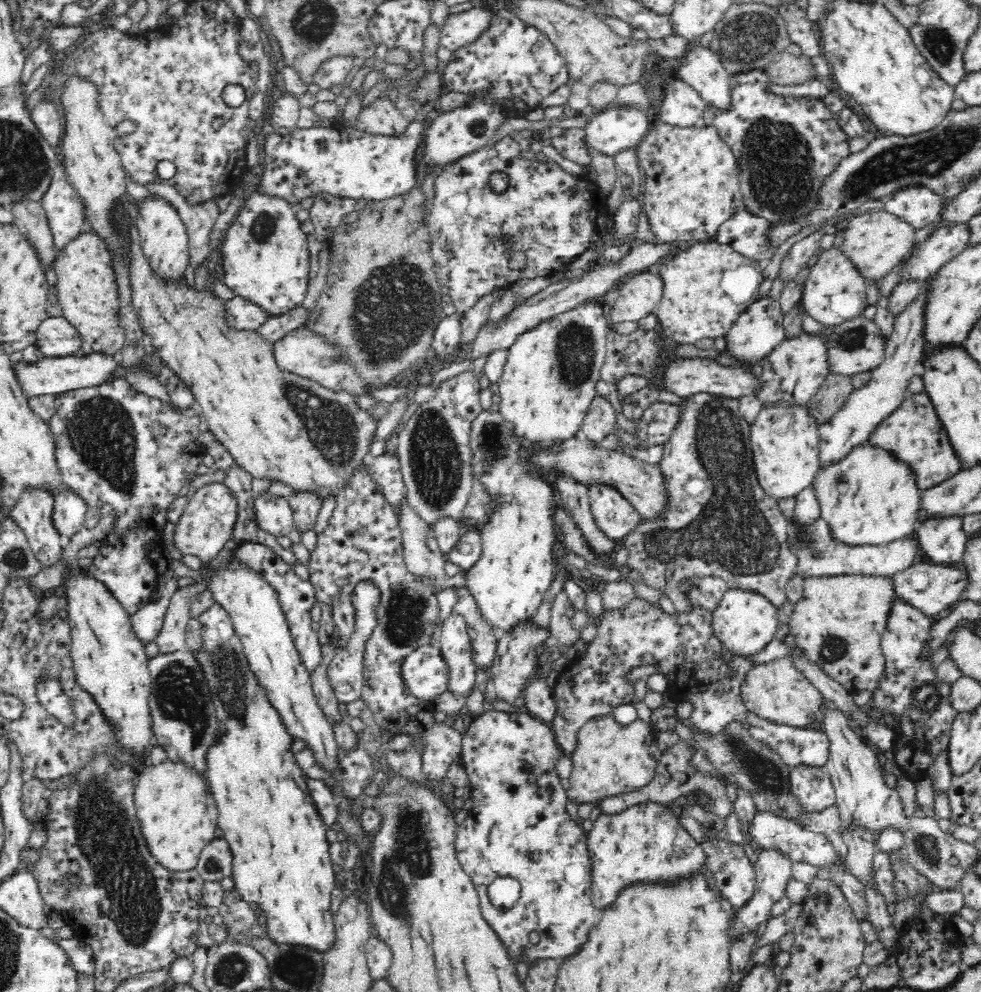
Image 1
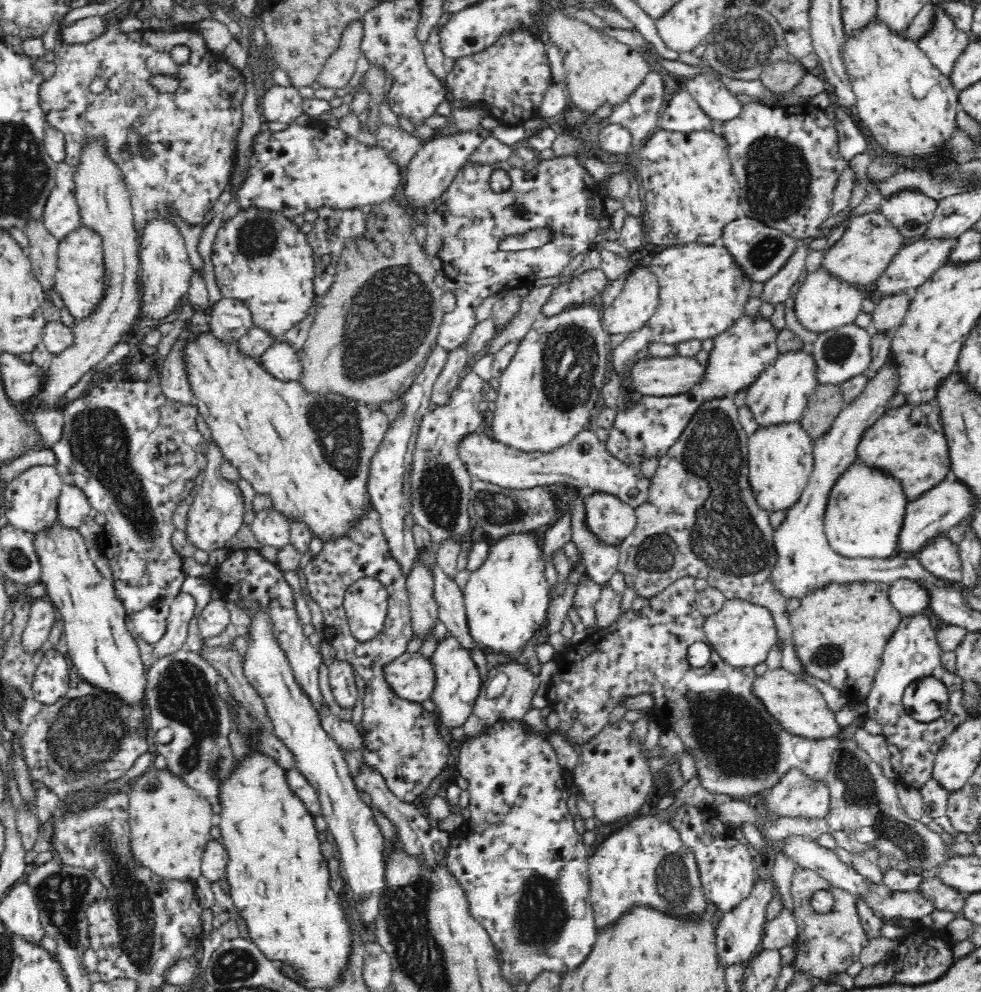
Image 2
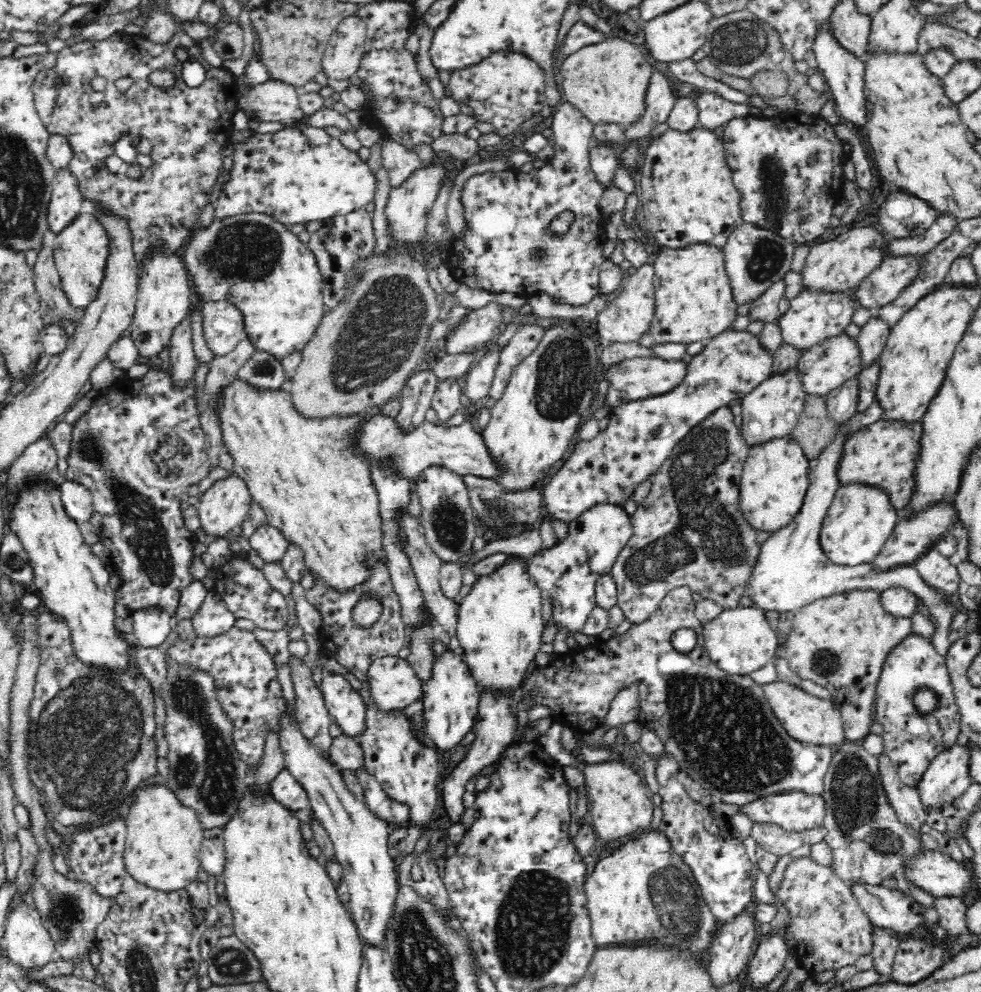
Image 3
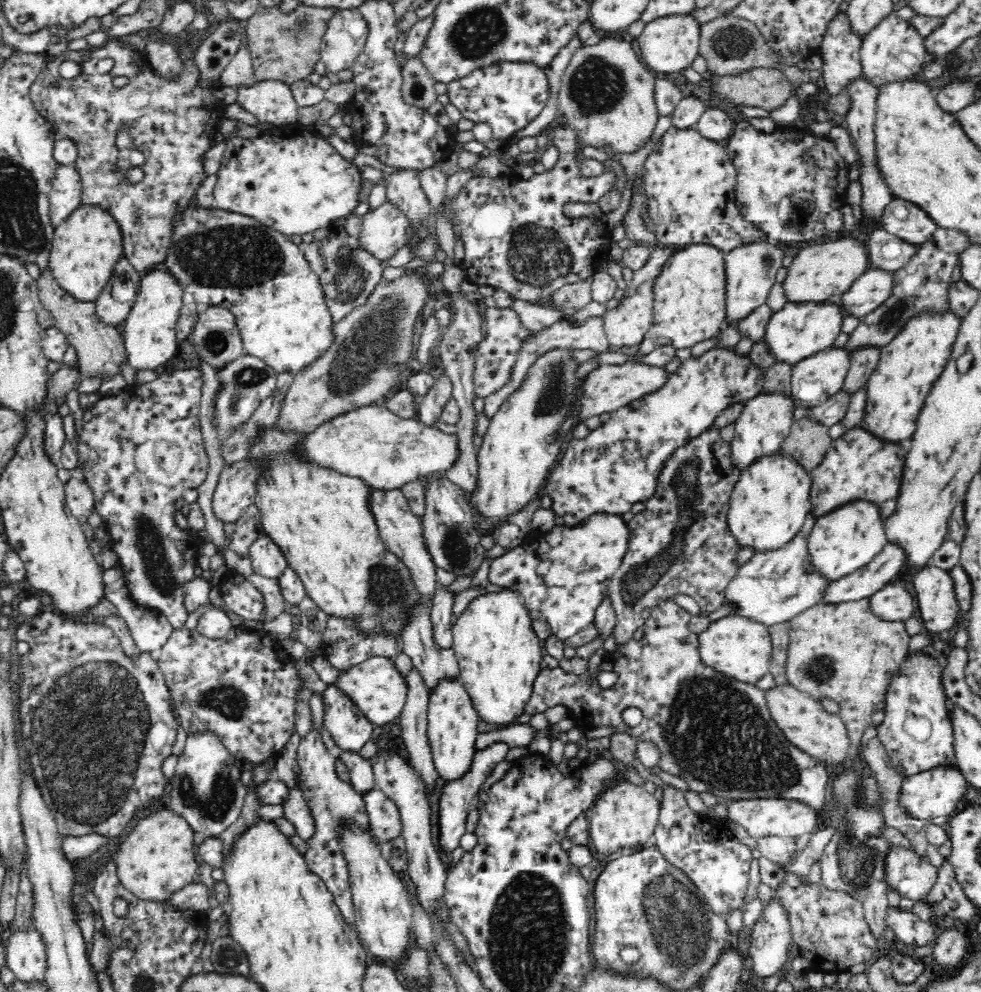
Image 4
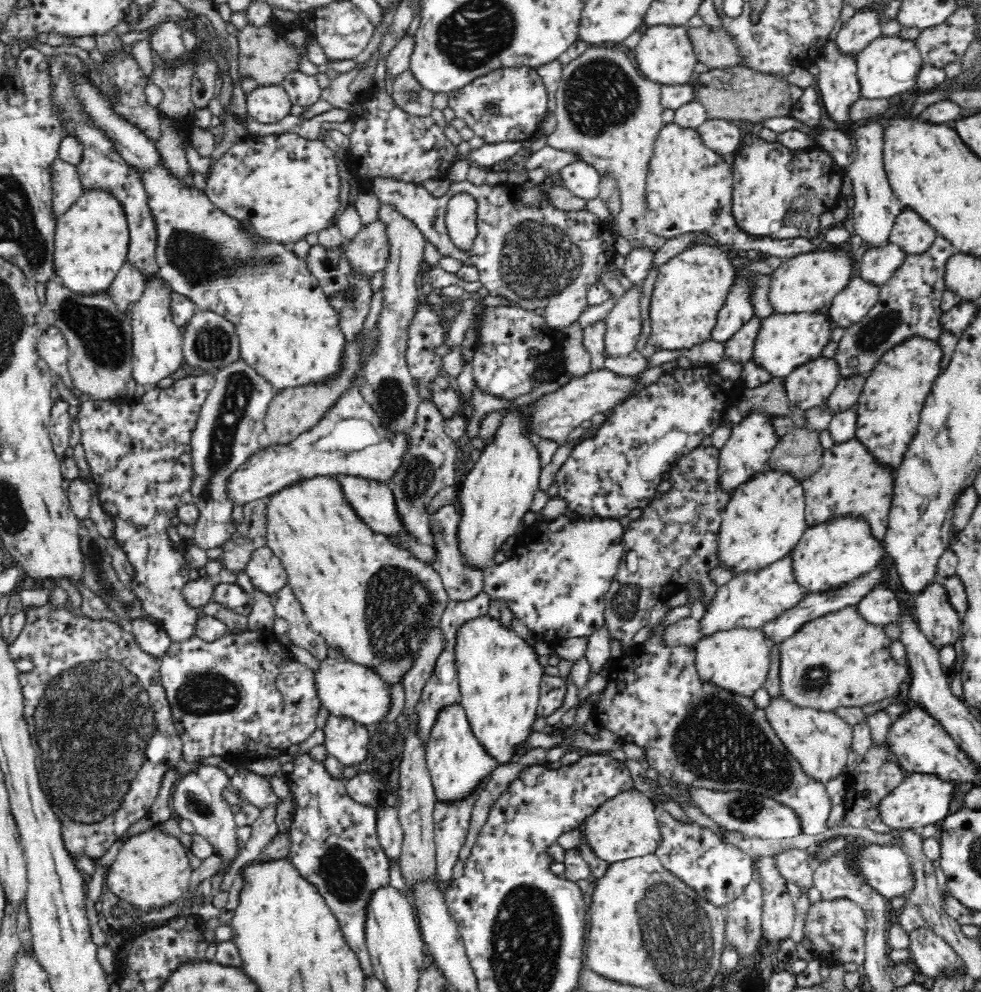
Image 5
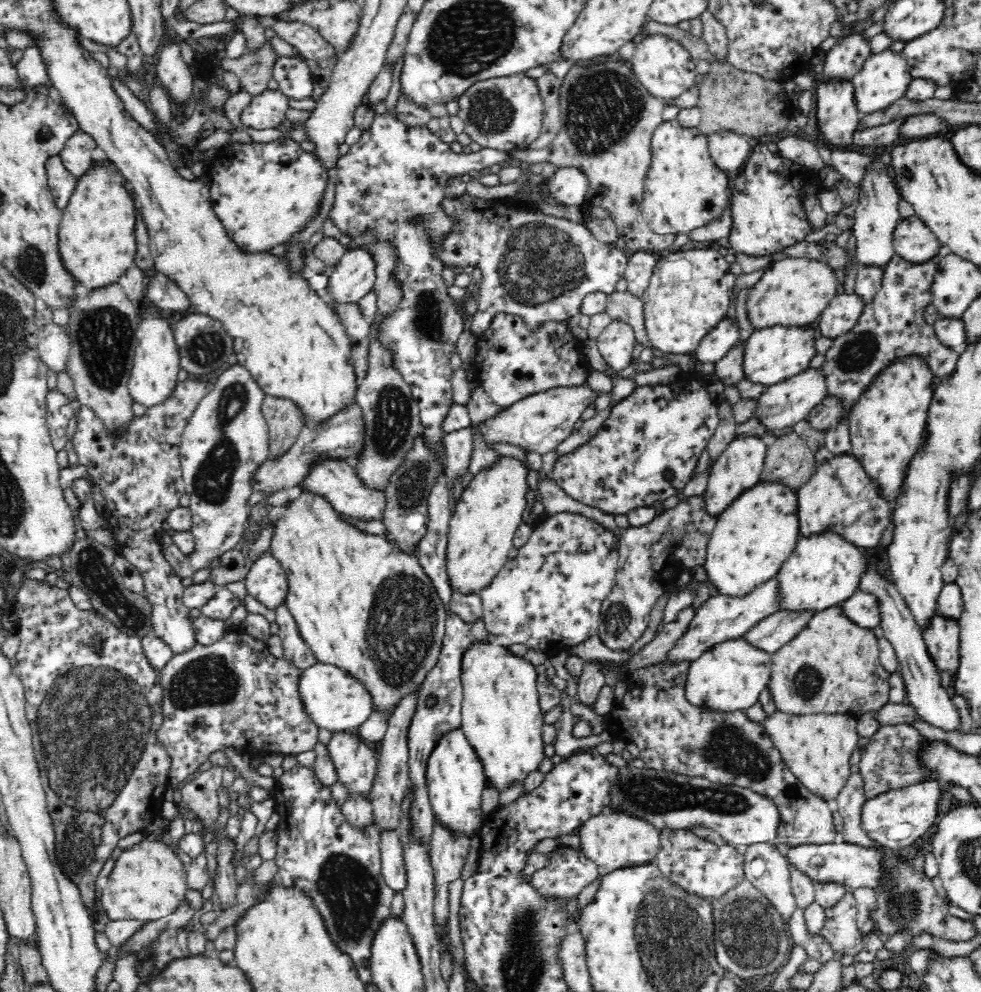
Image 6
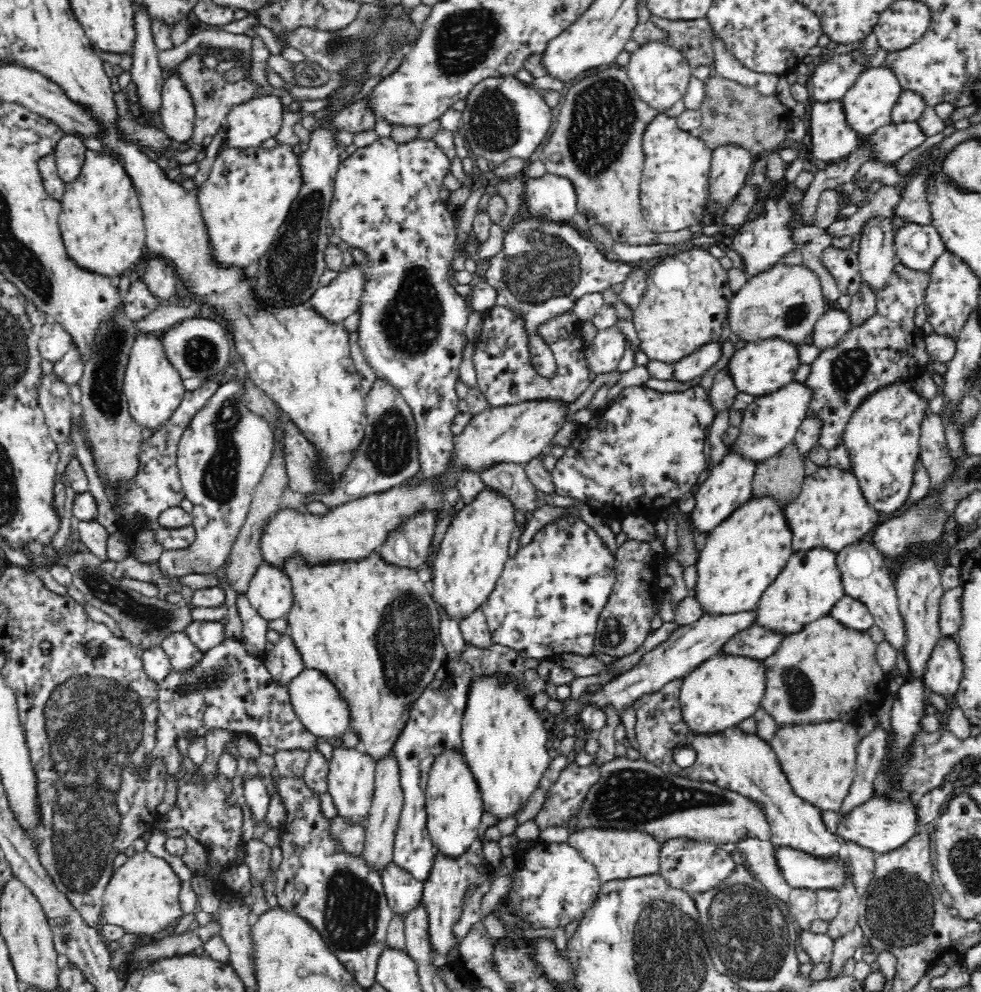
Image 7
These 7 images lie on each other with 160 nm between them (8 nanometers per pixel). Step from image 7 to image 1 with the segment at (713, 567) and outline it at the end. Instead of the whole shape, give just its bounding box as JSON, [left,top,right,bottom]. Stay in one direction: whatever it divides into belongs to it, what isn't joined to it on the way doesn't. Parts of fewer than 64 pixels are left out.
[749,399,820,499]

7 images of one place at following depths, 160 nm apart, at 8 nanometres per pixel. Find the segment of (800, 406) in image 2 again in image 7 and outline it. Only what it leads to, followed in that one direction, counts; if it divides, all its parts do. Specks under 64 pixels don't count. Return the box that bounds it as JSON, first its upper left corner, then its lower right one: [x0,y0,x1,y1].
[690,450,759,532]

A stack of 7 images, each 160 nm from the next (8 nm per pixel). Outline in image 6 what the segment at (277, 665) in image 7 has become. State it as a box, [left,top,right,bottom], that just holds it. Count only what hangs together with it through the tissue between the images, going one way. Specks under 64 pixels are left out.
[275,604,318,668]

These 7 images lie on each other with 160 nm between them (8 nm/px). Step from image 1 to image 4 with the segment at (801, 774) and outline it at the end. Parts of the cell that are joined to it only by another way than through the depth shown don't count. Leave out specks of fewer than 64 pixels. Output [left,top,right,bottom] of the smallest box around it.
[728,797,819,838]

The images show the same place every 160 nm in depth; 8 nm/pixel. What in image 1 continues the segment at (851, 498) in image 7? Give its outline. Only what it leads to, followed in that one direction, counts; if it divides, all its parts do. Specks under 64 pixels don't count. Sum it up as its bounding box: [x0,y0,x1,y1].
[868,392,963,491]

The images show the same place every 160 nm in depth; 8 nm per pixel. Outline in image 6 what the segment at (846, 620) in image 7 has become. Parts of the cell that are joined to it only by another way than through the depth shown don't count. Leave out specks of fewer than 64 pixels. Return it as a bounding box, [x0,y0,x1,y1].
[840,589,882,629]

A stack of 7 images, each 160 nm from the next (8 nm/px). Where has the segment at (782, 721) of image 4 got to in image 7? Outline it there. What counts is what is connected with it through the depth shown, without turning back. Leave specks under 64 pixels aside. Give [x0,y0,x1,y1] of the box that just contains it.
[770,719,860,812]

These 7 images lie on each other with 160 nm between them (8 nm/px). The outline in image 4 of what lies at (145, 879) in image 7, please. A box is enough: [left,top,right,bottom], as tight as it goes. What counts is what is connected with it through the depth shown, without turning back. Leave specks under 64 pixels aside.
[116,804,198,901]

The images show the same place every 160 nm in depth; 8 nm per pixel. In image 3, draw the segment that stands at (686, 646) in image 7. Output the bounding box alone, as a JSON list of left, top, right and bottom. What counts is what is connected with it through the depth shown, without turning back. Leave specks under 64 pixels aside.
[748,431,958,656]

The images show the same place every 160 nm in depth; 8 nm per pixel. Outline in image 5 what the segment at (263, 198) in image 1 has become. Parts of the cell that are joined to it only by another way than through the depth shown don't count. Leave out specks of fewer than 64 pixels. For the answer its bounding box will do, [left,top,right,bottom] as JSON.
[74,76,345,390]

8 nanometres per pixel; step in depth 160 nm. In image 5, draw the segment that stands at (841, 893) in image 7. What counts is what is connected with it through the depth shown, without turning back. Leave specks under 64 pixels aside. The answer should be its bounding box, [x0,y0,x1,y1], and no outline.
[803,898,866,966]

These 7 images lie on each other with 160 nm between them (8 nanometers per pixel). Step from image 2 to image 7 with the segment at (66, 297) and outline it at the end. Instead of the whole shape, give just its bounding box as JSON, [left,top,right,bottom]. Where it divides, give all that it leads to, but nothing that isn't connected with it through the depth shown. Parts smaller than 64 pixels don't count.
[59,150,145,281]

